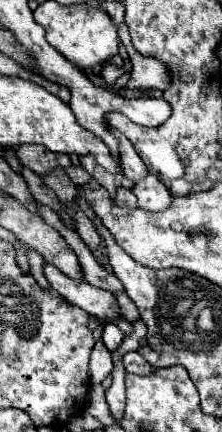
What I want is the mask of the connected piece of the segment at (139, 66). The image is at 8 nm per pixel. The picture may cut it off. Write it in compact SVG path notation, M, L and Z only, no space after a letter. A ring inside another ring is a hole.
M122 22L121 26L119 26L118 36L120 42L125 45L129 58L131 58L131 64L133 64L133 72L131 72L129 82L127 82L127 88L157 88L157 90L165 90L169 80L171 80L169 72L165 68L161 68L161 64L157 64L153 58L143 58L143 56L137 54L125 22Z

